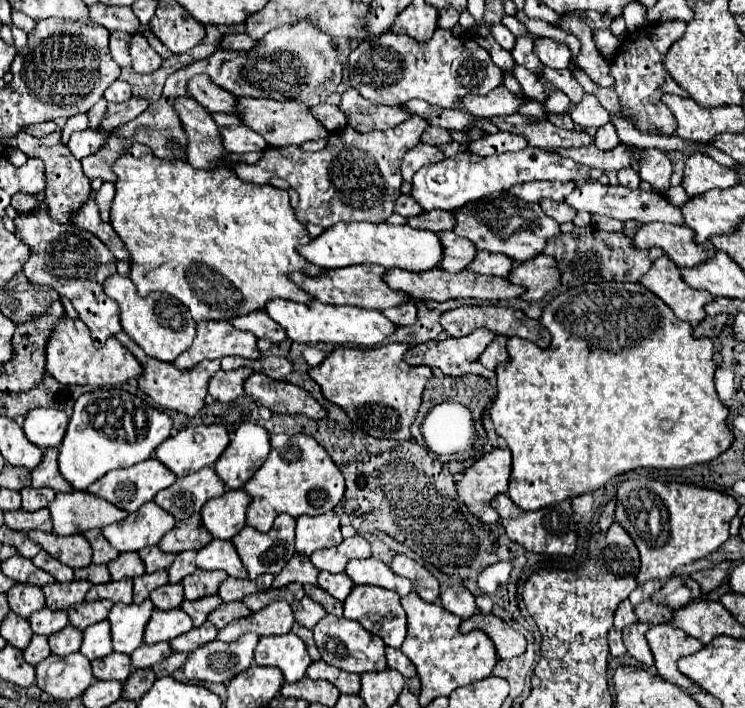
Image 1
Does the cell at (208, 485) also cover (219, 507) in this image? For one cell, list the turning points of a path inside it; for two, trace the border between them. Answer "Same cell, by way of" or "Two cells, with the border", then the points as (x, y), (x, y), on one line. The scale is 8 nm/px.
Two cells, with the border (201, 513), (202, 506), (204, 506), (204, 504), (206, 504), (208, 500), (223, 496), (227, 492), (227, 489)

